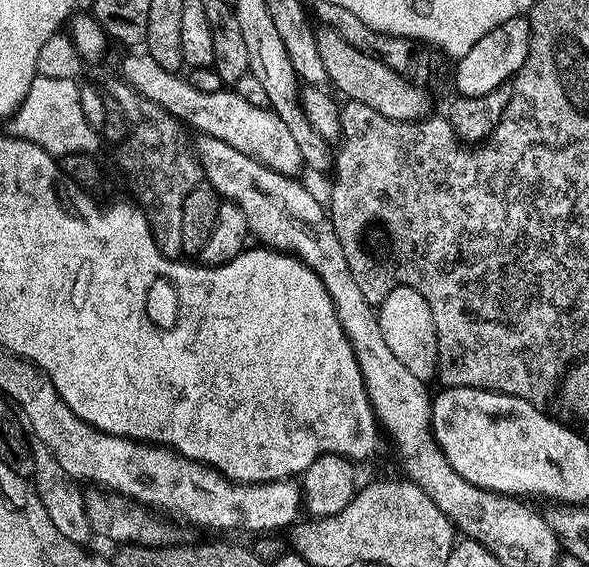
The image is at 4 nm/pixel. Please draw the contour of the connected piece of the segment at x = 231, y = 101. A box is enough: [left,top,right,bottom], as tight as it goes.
[120,52,304,176]

